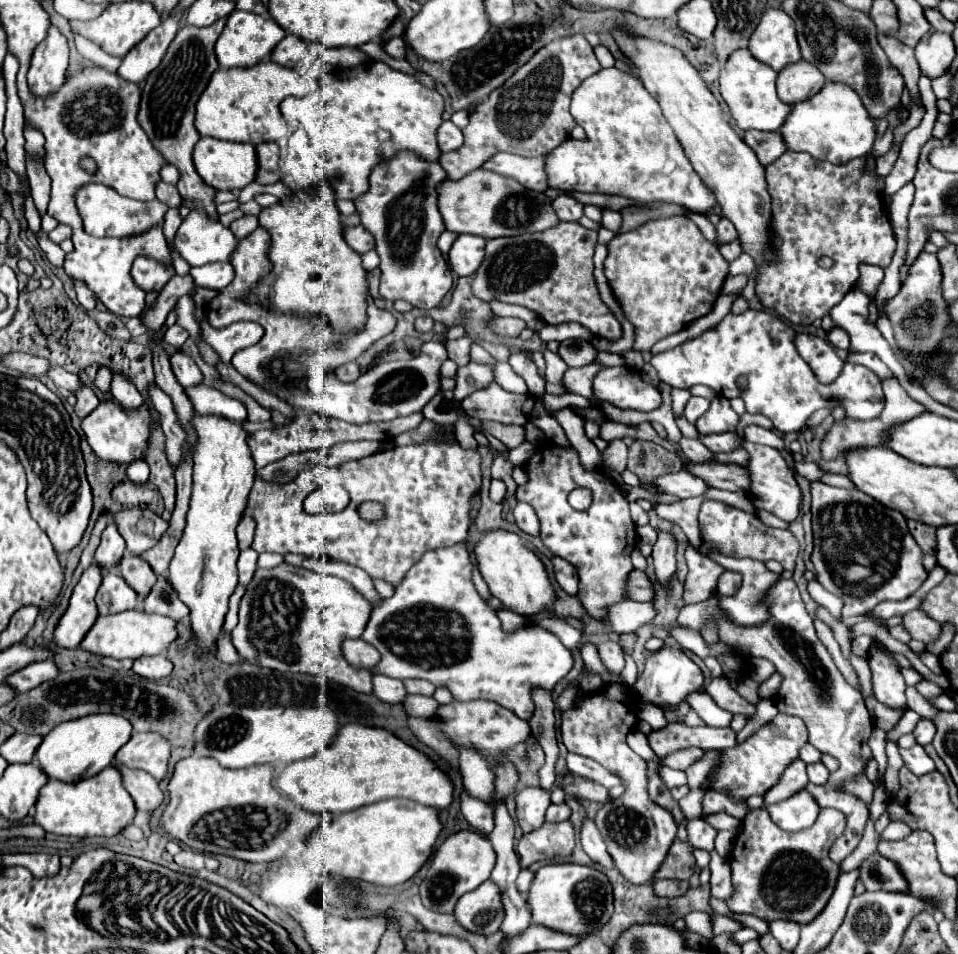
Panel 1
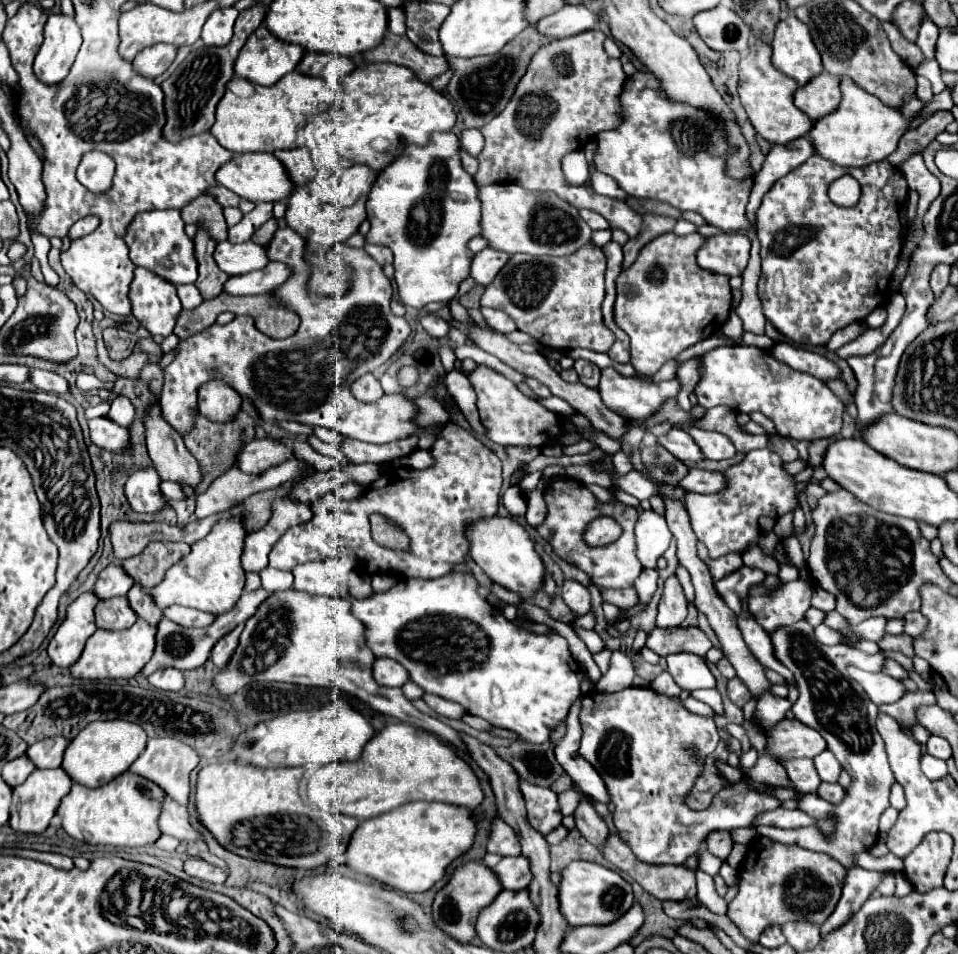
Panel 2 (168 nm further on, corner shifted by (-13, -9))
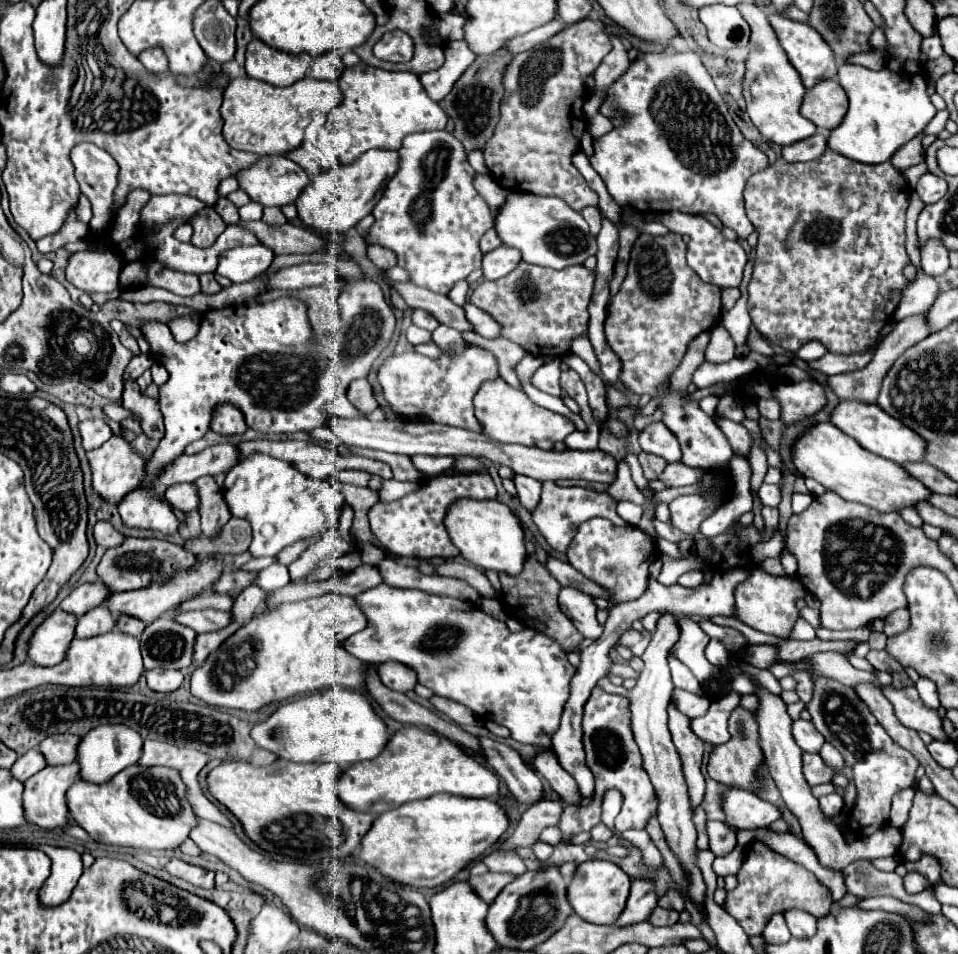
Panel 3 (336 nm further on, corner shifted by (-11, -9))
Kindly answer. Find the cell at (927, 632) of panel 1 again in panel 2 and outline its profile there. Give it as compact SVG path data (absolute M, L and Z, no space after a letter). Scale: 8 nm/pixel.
M915 611L915 613L905 615L905 631L907 631L907 635L911 635L915 639L915 637L919 637L919 633L923 633L923 629L927 629L927 617L923 617L923 613Z

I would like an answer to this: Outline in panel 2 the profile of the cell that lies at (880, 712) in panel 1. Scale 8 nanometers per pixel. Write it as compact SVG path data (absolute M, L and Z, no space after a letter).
M907 691L897 703L879 705L879 711L893 717L899 723L901 731L911 735L911 729L917 725L917 709L923 705L933 705L933 703L937 703L933 693L925 693L925 691L911 693L911 691Z

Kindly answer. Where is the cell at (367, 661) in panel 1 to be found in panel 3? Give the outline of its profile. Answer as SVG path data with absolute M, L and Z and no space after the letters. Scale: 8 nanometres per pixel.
M395 661L381 663L379 677L381 677L381 683L385 687L399 691L399 693L407 693L417 685L417 673L413 669L409 669L407 665L395 663Z

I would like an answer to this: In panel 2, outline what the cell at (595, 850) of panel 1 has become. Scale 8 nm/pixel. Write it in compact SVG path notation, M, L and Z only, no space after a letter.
M587 799L581 801L581 805L575 811L575 825L591 845L595 845L599 851L605 849L605 843L607 843L607 837L611 831L607 829L605 821L597 815L591 801L587 801Z

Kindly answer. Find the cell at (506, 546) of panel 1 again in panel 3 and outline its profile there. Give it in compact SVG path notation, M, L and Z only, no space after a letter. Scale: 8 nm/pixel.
M457 499L443 519L445 529L449 533L451 543L459 549L459 553L479 569L505 571L509 575L517 575L525 563L525 535L519 525L519 519L513 511L501 503L499 499Z

